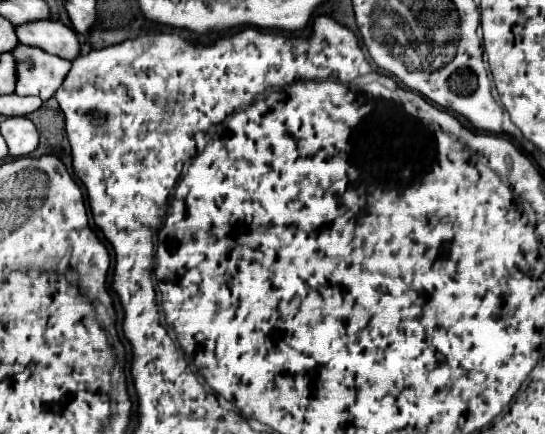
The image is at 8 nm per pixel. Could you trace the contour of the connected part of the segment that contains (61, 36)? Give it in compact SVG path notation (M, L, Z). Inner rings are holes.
M56 20L28 22L26 26L18 26L18 38L26 46L40 48L70 62L80 54L80 42L76 32Z

